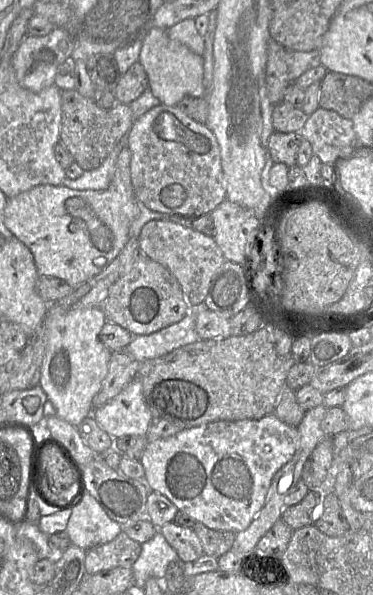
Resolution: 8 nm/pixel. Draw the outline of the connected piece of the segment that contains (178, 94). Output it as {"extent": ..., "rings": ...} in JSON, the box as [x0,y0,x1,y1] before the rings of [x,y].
{"extent":[138,27,206,106],"rings":[[[152,27],[142,40],[138,62],[143,66],[149,83],[149,89],[161,103],[177,106],[185,97],[206,97],[204,87],[204,58],[191,51],[184,44],[171,39],[166,30]]]}

